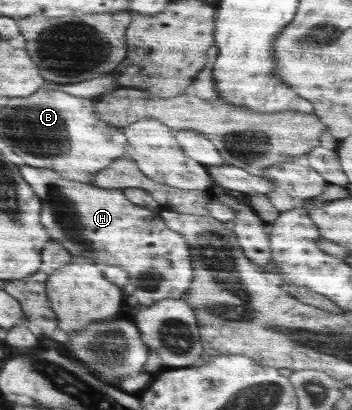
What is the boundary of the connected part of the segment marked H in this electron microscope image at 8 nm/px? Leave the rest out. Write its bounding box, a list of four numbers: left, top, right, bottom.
[19,166,191,307]

